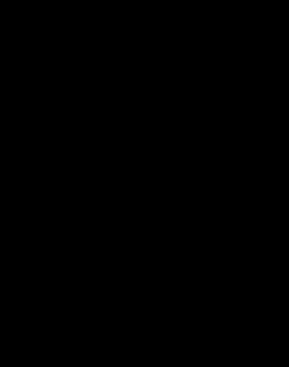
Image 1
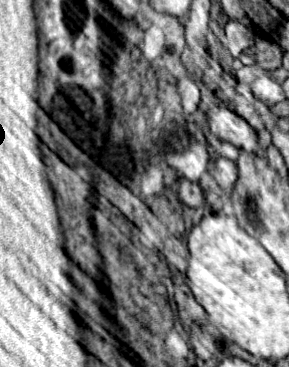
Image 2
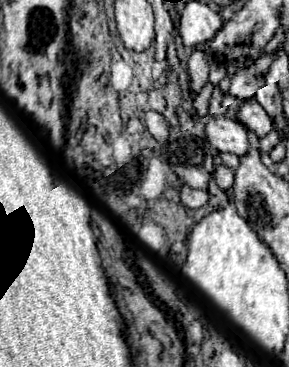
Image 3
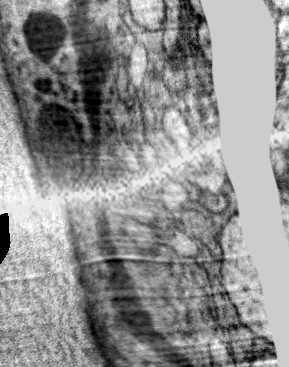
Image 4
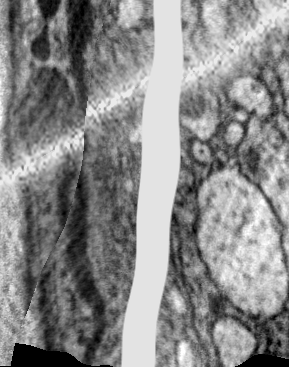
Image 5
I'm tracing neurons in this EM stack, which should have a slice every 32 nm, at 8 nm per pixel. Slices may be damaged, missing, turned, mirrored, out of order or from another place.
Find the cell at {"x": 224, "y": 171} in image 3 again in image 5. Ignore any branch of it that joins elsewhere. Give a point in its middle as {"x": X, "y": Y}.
{"x": 235, "y": 134}

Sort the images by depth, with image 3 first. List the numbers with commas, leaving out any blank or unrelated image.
3, 4, 2, 5

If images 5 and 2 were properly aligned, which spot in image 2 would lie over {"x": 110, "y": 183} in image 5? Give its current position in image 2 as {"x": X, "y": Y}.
{"x": 126, "y": 238}

